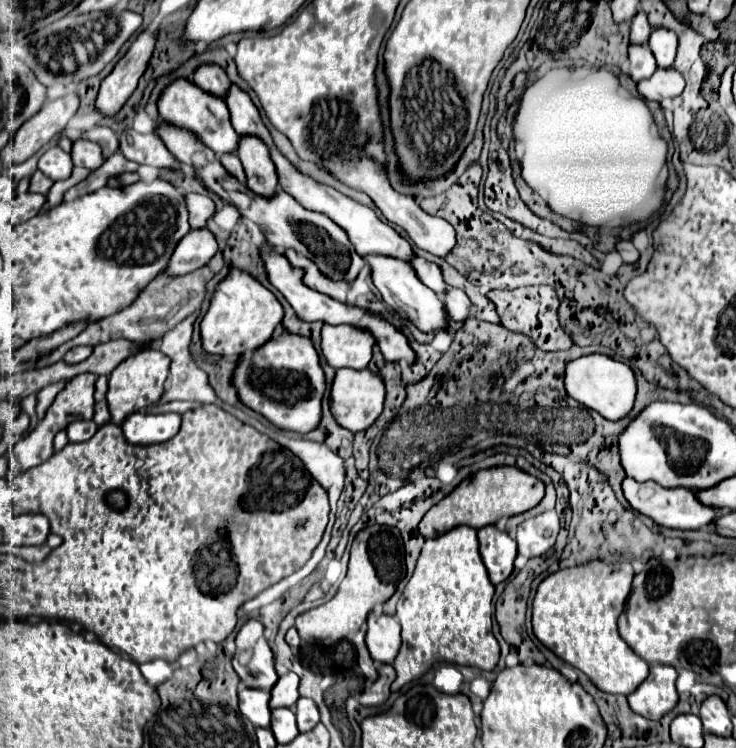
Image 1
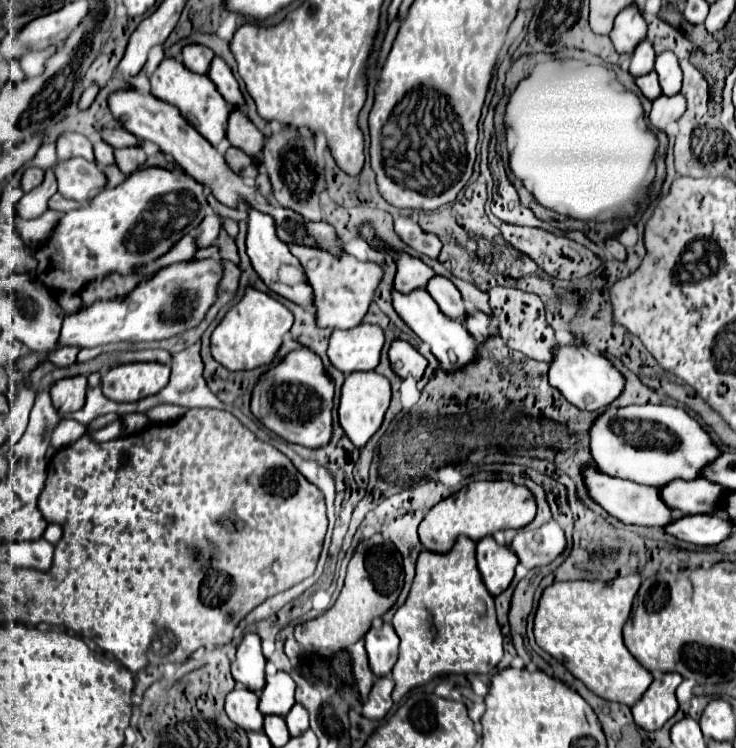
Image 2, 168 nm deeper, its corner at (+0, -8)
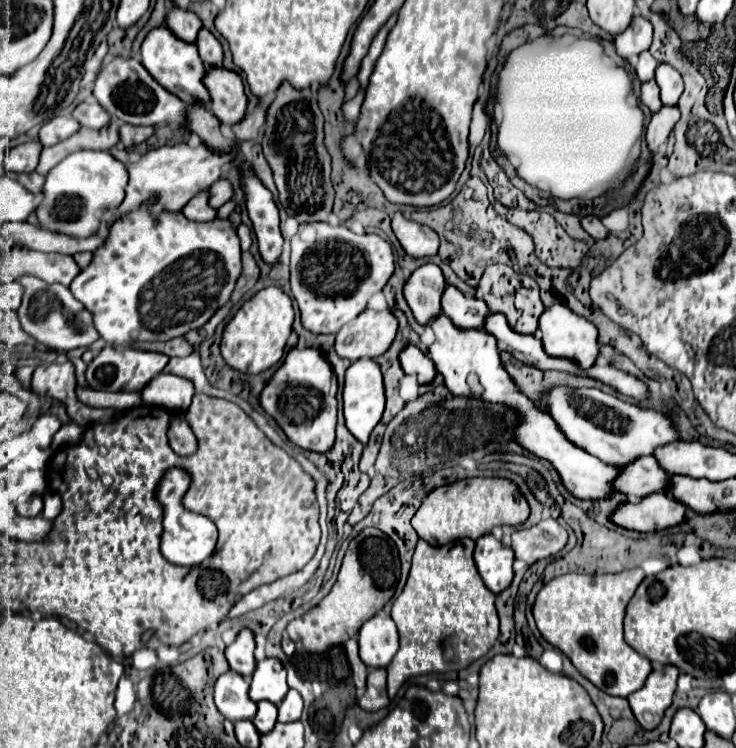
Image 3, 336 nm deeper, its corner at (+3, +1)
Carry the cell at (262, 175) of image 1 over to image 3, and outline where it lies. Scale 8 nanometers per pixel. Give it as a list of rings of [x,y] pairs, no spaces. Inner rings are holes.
[[[212,67],[206,73],[204,79],[206,89],[210,91],[210,111],[218,117],[224,125],[236,125],[246,115],[246,93],[242,79],[224,69],[224,67]]]

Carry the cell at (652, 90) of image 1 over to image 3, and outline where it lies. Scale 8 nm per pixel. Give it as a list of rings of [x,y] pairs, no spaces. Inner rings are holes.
[[[664,105],[660,111],[656,111],[652,115],[652,121],[646,129],[646,141],[650,145],[650,151],[654,155],[654,159],[660,159],[666,147],[666,139],[670,135],[670,131],[674,129],[674,125],[680,119],[680,109],[678,107],[668,107]]]

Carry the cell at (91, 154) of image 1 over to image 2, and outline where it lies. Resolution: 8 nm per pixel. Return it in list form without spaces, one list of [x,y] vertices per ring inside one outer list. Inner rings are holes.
[[[63,132],[57,138],[57,158],[59,160],[69,160],[81,156],[85,160],[95,160],[93,158],[93,144],[87,136],[77,134],[77,132]]]

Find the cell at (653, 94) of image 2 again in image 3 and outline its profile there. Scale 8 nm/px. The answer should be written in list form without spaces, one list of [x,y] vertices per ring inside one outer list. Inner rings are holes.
[[[650,79],[648,83],[642,83],[642,89],[640,89],[640,99],[644,105],[650,107],[650,111],[658,111],[662,107],[662,101],[660,101],[660,89],[656,85],[654,79]]]

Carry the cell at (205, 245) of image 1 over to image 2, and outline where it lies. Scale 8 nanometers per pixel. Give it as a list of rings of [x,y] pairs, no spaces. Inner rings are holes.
[[[213,212],[213,214],[209,214],[209,216],[199,224],[199,228],[195,230],[197,246],[199,246],[199,248],[205,248],[205,246],[213,244],[213,240],[219,236],[219,230],[221,230],[221,216]]]

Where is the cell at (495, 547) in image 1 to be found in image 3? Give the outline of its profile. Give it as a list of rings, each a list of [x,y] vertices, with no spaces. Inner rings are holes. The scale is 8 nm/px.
[[[482,535],[476,539],[474,561],[484,585],[488,585],[492,593],[500,593],[512,583],[514,551],[504,547],[494,535]]]

